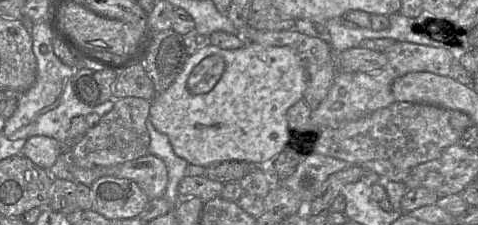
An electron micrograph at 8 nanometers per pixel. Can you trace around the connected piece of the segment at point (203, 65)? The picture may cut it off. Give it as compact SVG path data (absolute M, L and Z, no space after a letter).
M246 42L246 45L242 48L225 50L208 43L200 47L194 54L189 55L173 83L165 91L157 94L151 102L149 120L157 131L167 135L175 154L186 160L189 164L207 168L213 163L223 161L246 161L256 166L268 166L293 141L293 132L295 131L291 131L288 126L287 111L291 106L303 99L306 86L307 74L305 62L291 47L269 47Z

